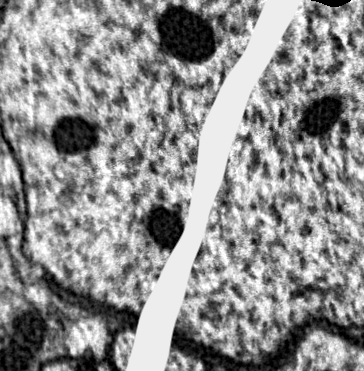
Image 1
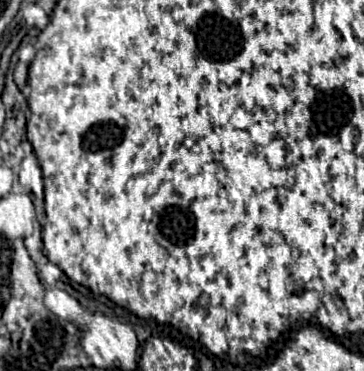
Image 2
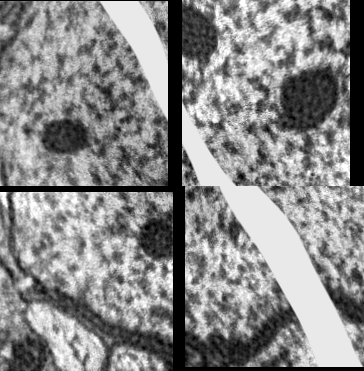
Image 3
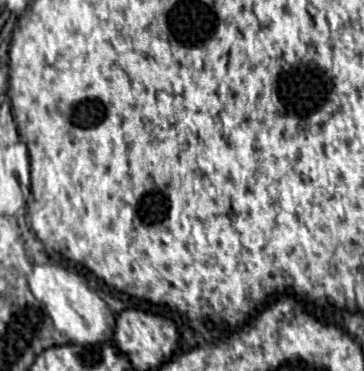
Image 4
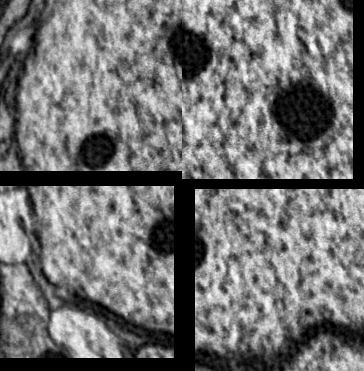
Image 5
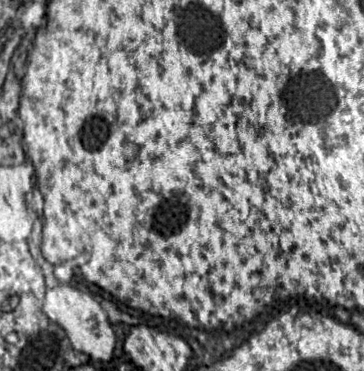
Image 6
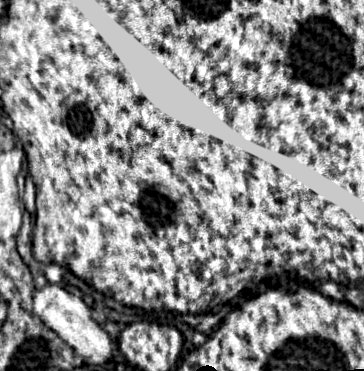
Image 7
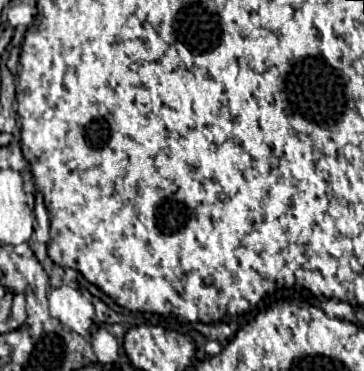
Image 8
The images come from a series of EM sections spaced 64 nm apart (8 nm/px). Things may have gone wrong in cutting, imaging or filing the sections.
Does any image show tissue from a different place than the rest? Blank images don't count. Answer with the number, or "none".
none

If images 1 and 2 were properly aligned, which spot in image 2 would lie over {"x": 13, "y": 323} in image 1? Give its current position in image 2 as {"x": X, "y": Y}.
{"x": 30, "y": 327}

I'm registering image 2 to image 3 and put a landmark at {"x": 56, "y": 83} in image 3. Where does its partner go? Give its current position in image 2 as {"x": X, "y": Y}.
{"x": 98, "y": 77}

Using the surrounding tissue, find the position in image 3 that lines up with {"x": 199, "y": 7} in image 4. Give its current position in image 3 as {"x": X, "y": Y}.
{"x": 198, "y": 18}

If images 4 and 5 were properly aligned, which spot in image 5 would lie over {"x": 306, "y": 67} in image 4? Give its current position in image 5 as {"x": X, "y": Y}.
{"x": 302, "y": 93}

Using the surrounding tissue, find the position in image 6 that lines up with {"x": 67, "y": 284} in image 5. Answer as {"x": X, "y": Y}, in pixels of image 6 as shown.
{"x": 64, "y": 264}

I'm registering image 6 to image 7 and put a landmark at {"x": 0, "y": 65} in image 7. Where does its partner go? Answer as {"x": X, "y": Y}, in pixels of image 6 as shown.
{"x": 29, "y": 75}

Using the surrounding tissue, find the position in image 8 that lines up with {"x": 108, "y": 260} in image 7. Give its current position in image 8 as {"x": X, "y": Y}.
{"x": 116, "y": 265}

